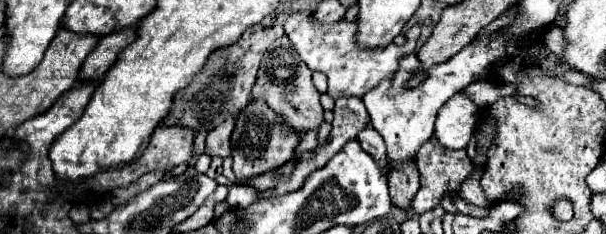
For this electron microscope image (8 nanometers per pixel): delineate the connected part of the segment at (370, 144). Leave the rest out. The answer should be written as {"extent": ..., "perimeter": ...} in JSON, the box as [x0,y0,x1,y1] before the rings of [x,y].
{"extent":[357,127,387,167],"perimeter":[[[365,127],[359,135],[357,135],[357,141],[361,143],[363,151],[367,151],[377,167],[387,167],[387,153],[385,153],[385,143],[383,143],[383,137],[373,129],[373,127]]]}

